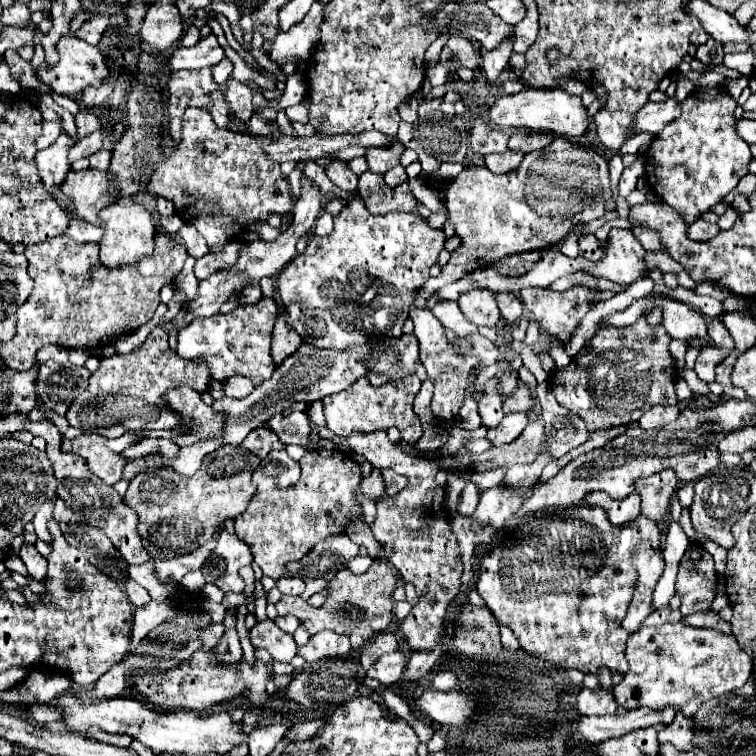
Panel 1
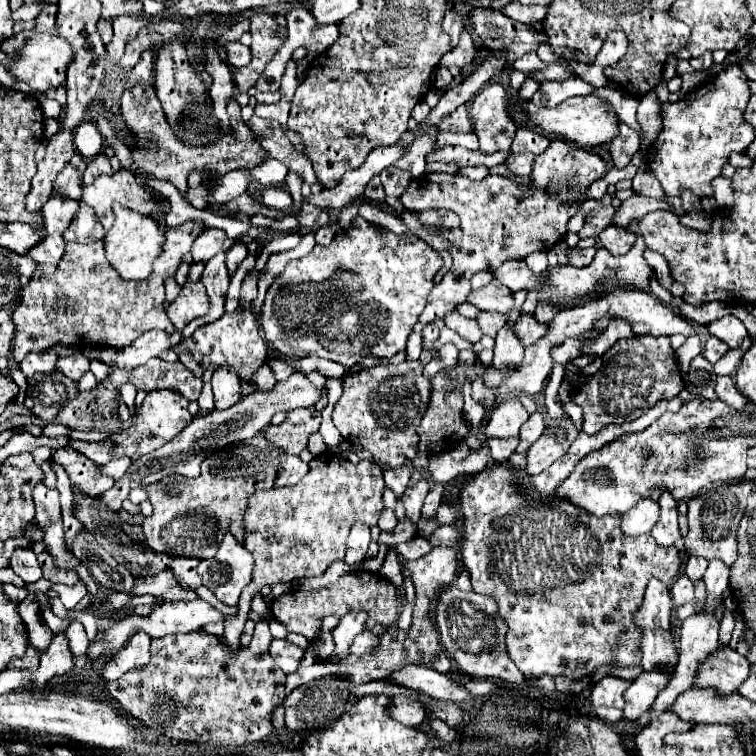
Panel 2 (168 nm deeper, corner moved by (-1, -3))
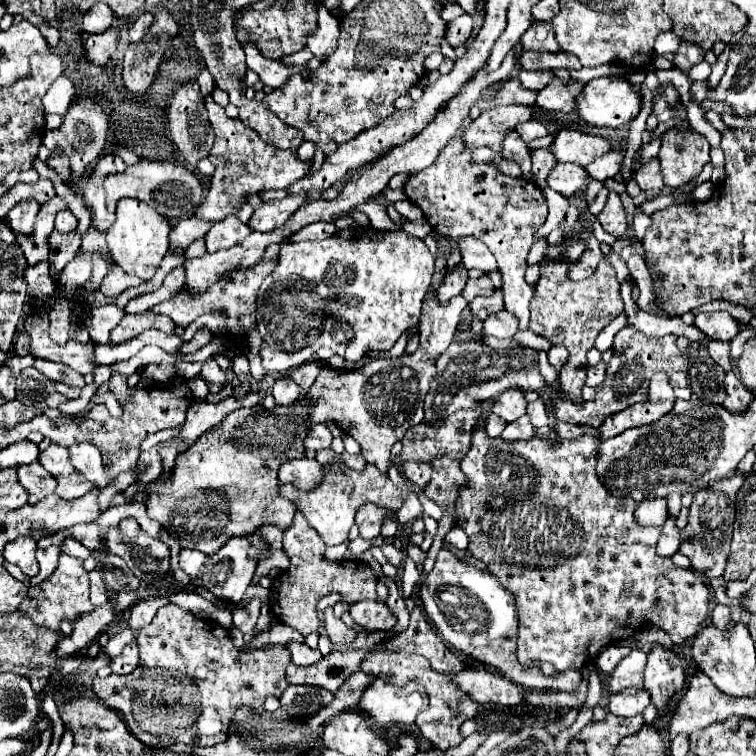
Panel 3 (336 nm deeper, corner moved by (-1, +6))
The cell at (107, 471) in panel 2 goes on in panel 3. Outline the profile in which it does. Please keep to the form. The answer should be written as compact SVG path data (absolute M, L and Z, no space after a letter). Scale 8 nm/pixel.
M75 444L69 448L71 460L77 472L85 476L85 480L91 480L97 486L109 486L111 476L105 472L103 456L97 446L93 444Z

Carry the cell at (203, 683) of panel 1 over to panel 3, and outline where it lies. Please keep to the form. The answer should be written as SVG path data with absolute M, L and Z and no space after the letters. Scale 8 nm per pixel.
M167 604L163 608L157 610L153 622L149 626L145 626L141 632L139 632L139 638L137 638L137 646L139 646L139 654L141 654L141 660L139 660L139 666L129 674L129 676L107 676L105 680L99 680L95 678L93 680L93 692L109 706L109 708L119 708L127 722L129 722L129 730L139 738L143 740L145 744L149 746L169 746L169 744L175 744L175 742L183 742L183 744L189 744L189 746L213 746L213 744L219 744L219 742L225 742L227 736L229 736L229 726L231 726L231 718L235 716L235 710L241 708L241 706L251 706L253 710L263 710L263 702L267 696L275 696L279 698L283 694L283 690L287 688L287 680L285 680L285 668L287 664L291 662L290 652L283 645L269 644L269 646L261 646L261 648L251 648L251 650L237 650L233 646L233 640L229 636L229 632L215 620L203 620L203 618L197 618L195 614L179 608L179 606L173 606L173 604Z

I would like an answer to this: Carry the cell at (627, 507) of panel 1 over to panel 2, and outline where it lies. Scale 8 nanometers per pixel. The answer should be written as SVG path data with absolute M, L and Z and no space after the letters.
M653 499L639 501L627 515L623 515L623 533L625 535L645 535L659 521L659 503Z

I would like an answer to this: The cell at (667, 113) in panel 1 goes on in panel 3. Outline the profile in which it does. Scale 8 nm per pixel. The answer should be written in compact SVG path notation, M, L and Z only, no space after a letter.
M611 150L605 156L597 158L593 164L585 166L585 170L595 180L609 180L619 172L621 162L623 162L623 154L625 154L625 150Z

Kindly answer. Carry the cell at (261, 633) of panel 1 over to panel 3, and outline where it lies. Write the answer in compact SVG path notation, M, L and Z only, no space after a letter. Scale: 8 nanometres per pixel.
M289 642L285 644L287 650L291 652L291 662L297 664L297 666L309 666L309 664L315 664L319 658L321 658L321 652L315 648L309 648L307 644L301 644L301 642Z

